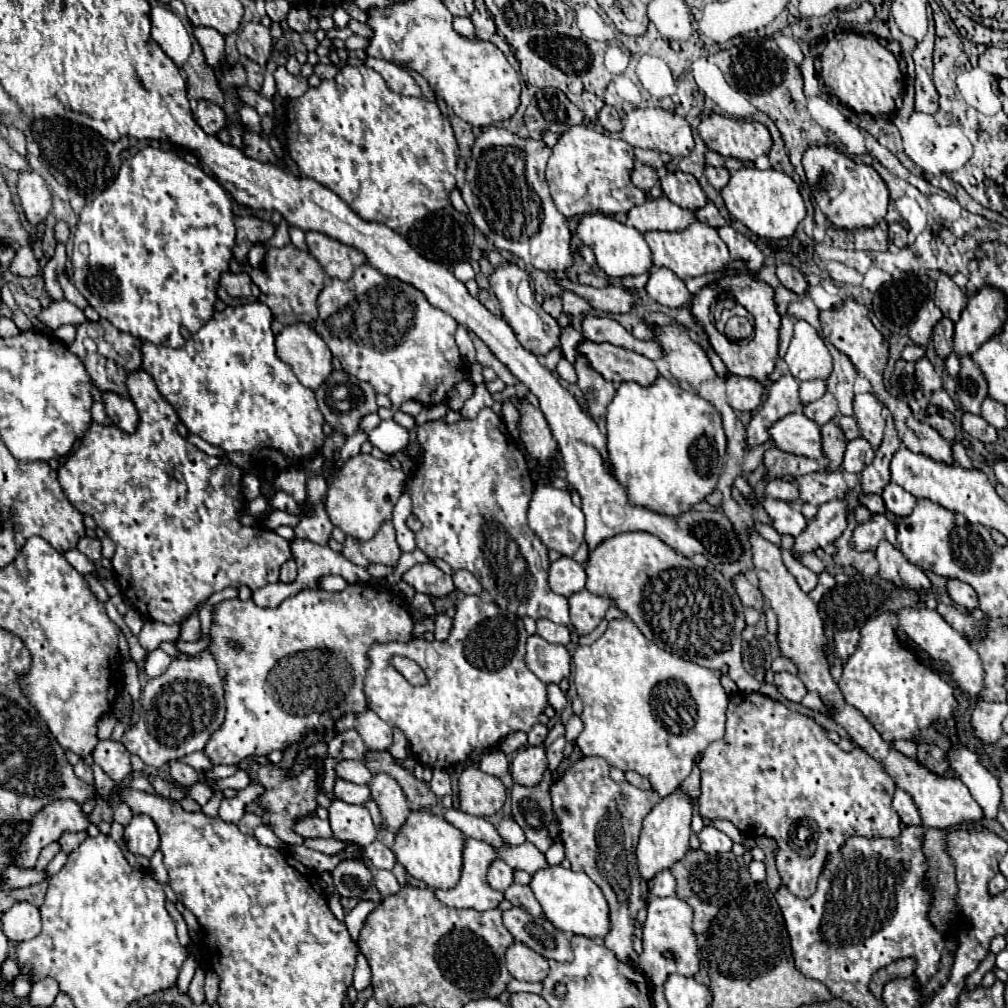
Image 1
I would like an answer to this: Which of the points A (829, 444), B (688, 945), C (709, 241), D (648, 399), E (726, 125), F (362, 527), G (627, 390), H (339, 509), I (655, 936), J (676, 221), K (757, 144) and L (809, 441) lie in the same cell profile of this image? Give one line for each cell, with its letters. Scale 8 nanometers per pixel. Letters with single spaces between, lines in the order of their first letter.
A
B I
C
D G
E K
F H
J
L

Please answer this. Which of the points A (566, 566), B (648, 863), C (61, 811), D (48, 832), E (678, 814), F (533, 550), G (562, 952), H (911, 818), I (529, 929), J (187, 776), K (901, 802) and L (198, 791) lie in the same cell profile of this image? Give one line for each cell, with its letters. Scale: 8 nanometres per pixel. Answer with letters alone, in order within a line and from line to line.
A
B E
C D
F
G I
H K
J
L

